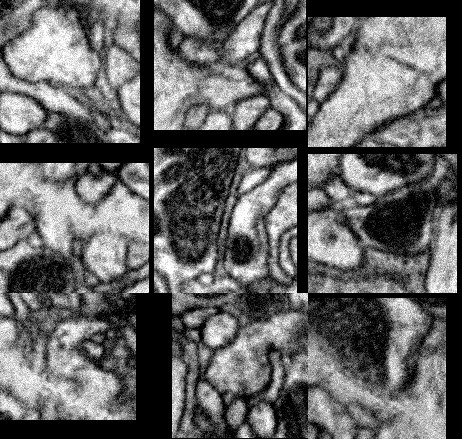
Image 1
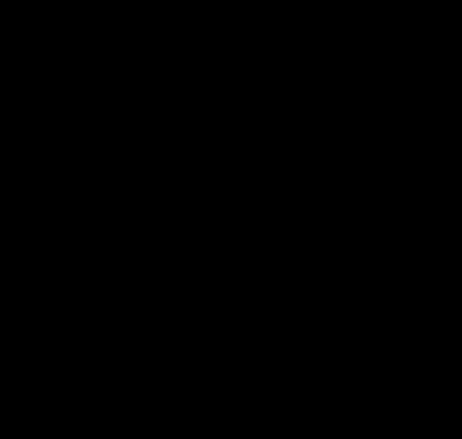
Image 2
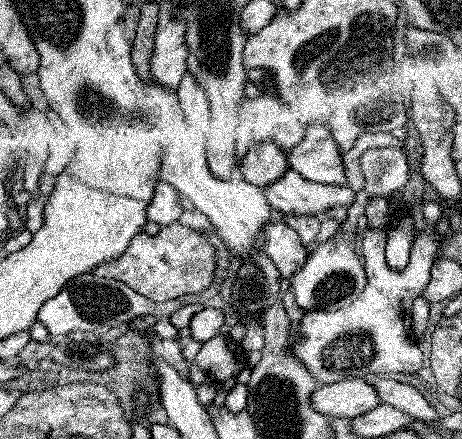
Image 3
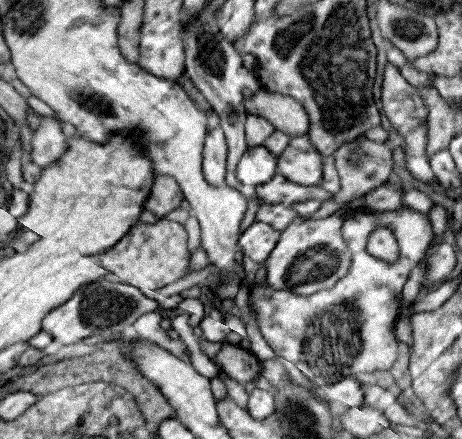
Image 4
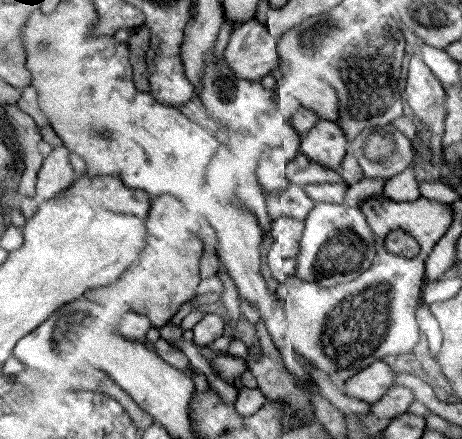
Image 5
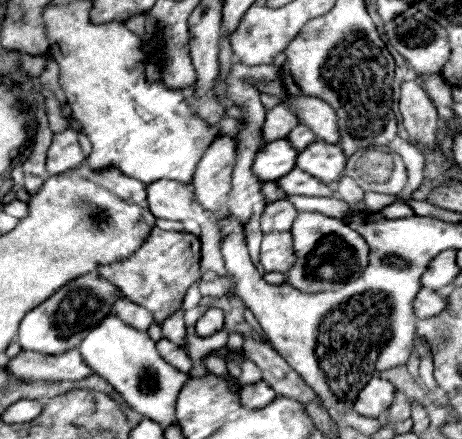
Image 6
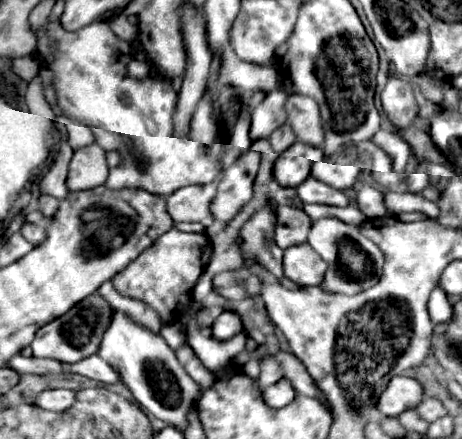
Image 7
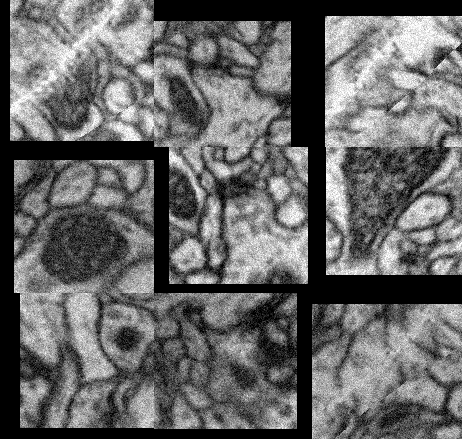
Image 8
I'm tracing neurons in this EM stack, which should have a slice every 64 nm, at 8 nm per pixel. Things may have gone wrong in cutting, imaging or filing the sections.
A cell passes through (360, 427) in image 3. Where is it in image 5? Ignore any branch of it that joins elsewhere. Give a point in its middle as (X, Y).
(399, 400)

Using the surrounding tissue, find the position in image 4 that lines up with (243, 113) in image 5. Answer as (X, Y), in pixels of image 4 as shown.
(233, 89)

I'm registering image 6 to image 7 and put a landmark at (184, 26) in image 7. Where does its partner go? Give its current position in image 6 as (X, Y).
(199, 38)

